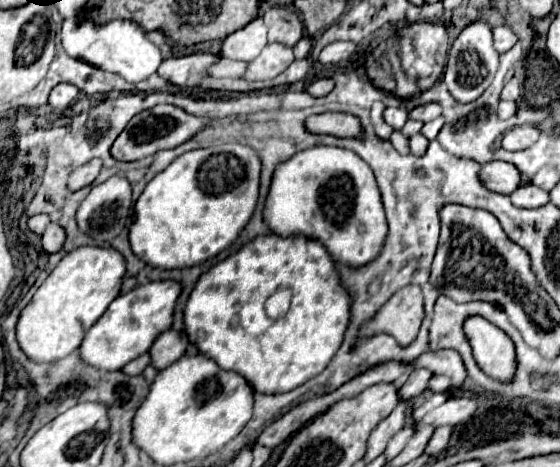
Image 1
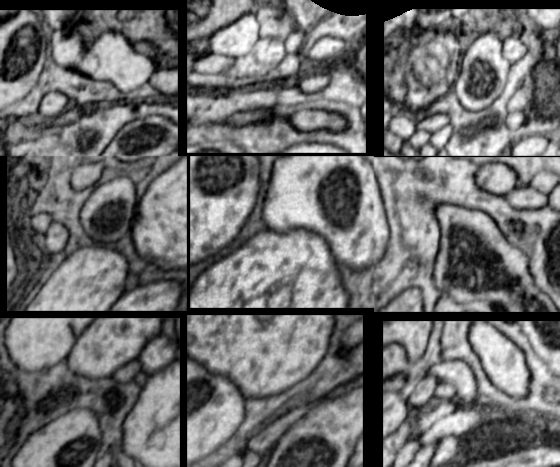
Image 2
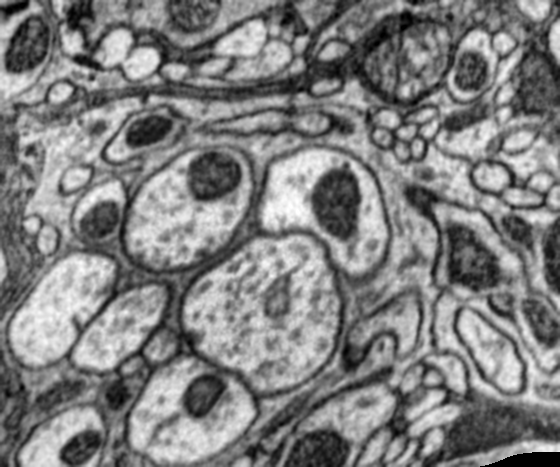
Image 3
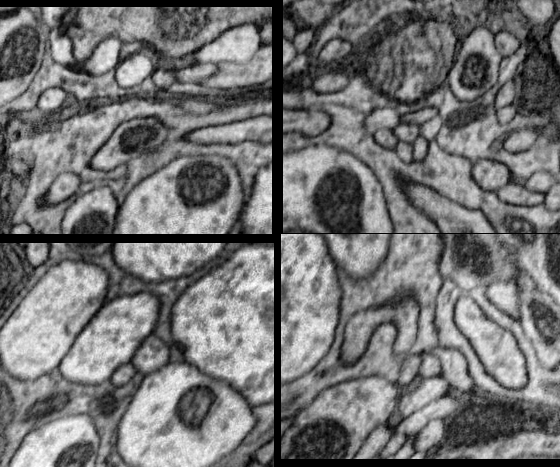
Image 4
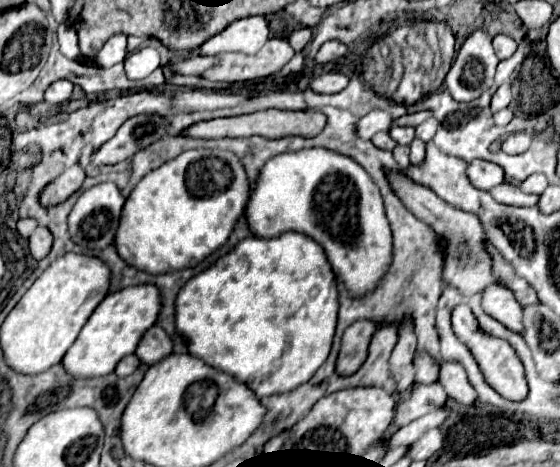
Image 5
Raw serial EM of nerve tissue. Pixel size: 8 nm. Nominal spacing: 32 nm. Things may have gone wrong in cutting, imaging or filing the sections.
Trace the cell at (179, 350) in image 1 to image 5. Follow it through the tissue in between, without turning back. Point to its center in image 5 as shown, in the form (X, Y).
(158, 344)

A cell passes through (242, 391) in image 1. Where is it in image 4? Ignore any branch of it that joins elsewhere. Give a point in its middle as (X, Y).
(181, 423)

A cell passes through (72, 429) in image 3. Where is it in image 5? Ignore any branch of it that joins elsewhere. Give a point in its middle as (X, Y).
(63, 450)

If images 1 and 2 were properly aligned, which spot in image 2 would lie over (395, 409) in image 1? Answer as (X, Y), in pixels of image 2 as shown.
(405, 419)

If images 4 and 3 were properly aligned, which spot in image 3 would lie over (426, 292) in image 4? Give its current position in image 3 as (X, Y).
(425, 300)

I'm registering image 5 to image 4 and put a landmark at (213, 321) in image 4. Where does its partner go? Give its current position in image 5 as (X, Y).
(219, 312)

